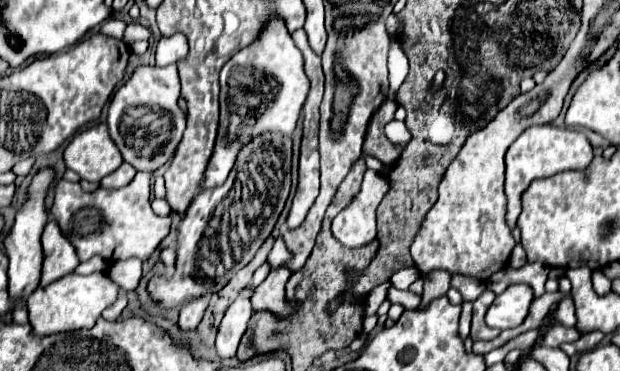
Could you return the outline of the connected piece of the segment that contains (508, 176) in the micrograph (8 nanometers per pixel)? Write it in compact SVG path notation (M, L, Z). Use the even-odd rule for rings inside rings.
M553 123L549 125L533 125L527 131L523 131L515 143L511 143L505 163L505 195L509 199L507 203L507 225L515 229L517 217L521 213L521 193L527 189L527 185L537 179L537 177L549 177L567 169L585 169L593 159L593 149L591 143L587 141L585 135L577 131L569 131L563 127L555 127Z

